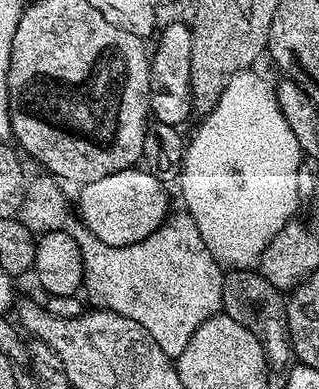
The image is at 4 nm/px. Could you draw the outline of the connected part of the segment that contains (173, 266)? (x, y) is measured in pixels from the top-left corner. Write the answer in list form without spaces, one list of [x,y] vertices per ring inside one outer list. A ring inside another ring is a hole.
[[[48,174],[40,175],[33,181],[30,179],[24,189],[25,201],[19,213],[22,223],[36,234],[55,230],[71,234],[71,238],[79,242],[83,254],[83,288],[86,293],[89,291],[94,305],[123,314],[123,318],[131,318],[131,322],[139,322],[139,326],[159,342],[163,354],[170,358],[179,357],[191,342],[196,328],[222,311],[223,268],[211,250],[207,250],[207,242],[203,242],[203,234],[199,234],[195,218],[188,211],[174,211],[159,230],[143,238],[143,242],[131,246],[107,246],[107,242],[99,242],[99,238],[75,215],[70,201],[68,204],[61,193],[62,185]]]

